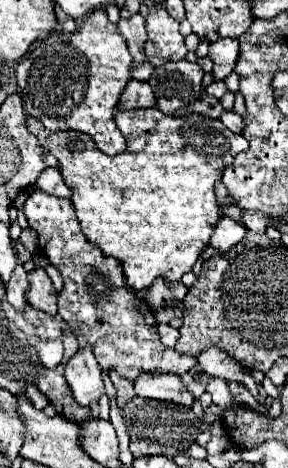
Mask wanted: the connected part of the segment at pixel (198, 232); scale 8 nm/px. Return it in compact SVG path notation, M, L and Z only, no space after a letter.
M150 107L150 109L132 109L132 111L118 111L116 113L116 125L118 129L124 133L126 141L128 141L128 153L124 155L118 155L118 157L108 157L104 153L100 153L100 149L96 147L96 141L90 139L90 135L86 133L80 133L80 131L48 131L40 119L36 117L30 117L26 119L26 127L40 139L40 145L44 149L48 149L50 153L54 153L54 157L58 159L60 163L60 173L62 177L66 179L66 183L74 189L74 197L72 197L72 203L74 203L74 209L76 209L76 217L82 225L82 233L86 235L86 239L90 239L96 247L100 247L104 251L104 255L112 255L116 257L118 261L122 261L124 265L124 275L126 275L126 285L140 291L140 289L148 289L156 277L164 277L166 281L180 281L180 277L188 271L192 271L194 263L198 261L200 253L204 251L204 247L208 245L210 241L210 235L212 235L212 229L216 227L216 223L220 221L220 205L214 197L214 183L222 179L222 173L228 165L232 165L234 157L240 153L240 151L246 151L248 149L248 141L238 135L238 133L232 133L228 127L224 127L224 123L220 119L212 119L208 115L202 115L202 113L190 113L186 117L166 117L164 113L160 113L156 107Z

